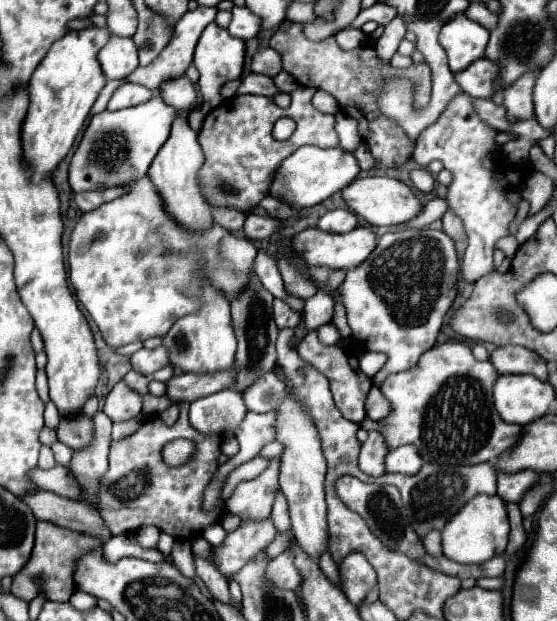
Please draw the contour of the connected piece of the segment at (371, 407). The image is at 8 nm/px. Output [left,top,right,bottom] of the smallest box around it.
[365,385,389,421]

